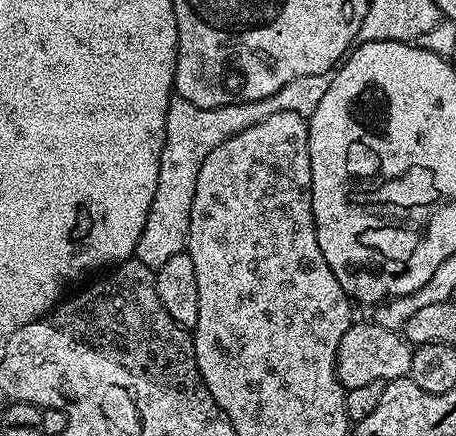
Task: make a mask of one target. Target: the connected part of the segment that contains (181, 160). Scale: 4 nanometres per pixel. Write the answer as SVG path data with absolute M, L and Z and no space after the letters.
M327 72L307 74L303 78L295 78L295 82L287 82L283 90L275 90L275 94L267 98L228 104L222 108L200 108L181 96L174 95L167 110L165 145L159 162L159 182L155 186L155 198L151 202L143 234L139 234L136 260L156 270L163 266L163 262L175 258L175 254L186 251L191 226L191 202L195 202L195 182L199 178L203 162L207 162L207 154L211 154L215 146L222 144L228 136L234 136L263 122L263 118L271 118L271 114L294 112L309 117L315 106L319 106L323 94L327 94L327 86L331 86L332 81L332 75Z

